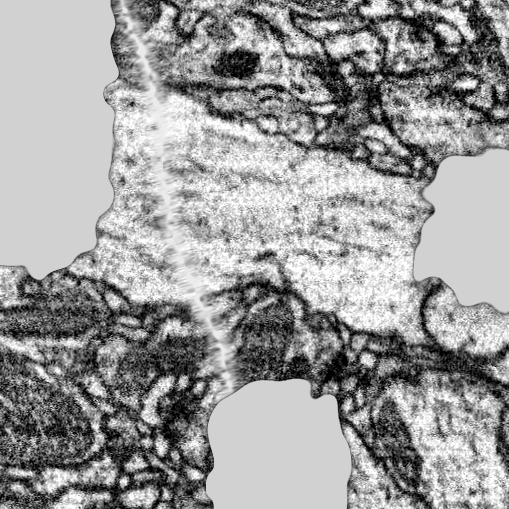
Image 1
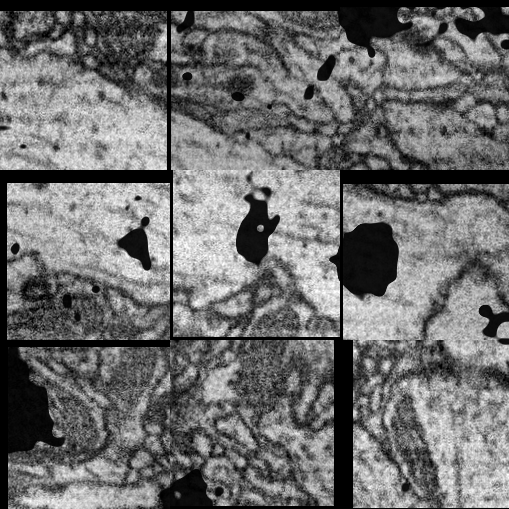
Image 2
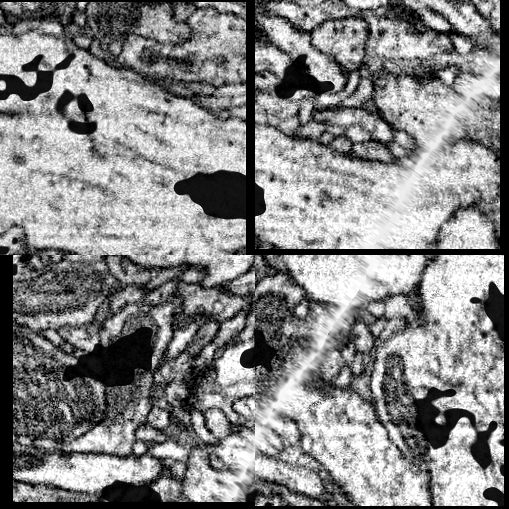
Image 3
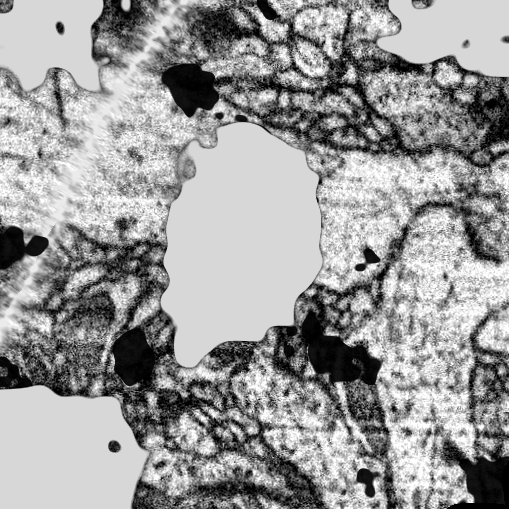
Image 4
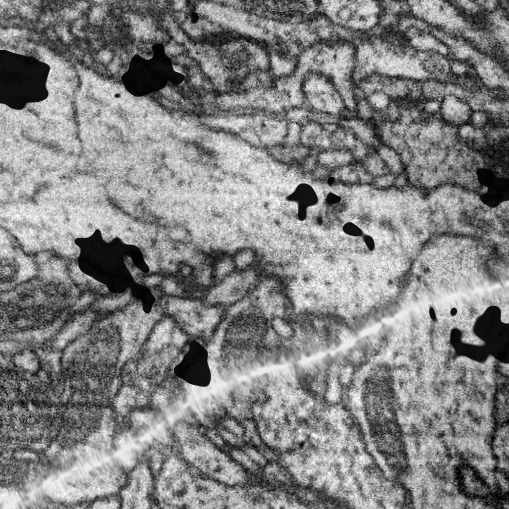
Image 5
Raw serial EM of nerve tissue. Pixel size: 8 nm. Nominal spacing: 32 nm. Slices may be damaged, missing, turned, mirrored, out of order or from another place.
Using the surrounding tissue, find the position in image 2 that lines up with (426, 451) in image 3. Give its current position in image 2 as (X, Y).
(436, 484)

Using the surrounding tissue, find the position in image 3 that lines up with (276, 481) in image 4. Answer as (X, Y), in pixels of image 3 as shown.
(315, 485)

